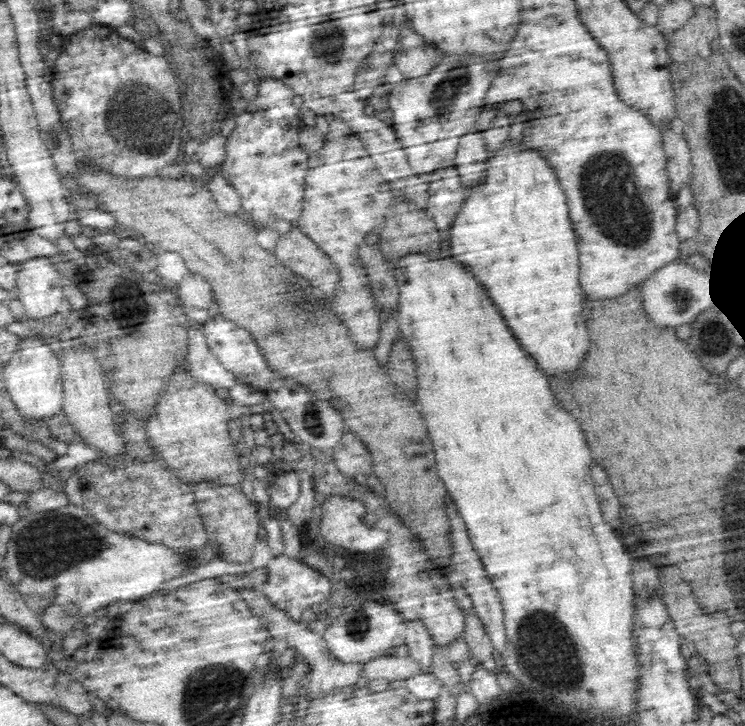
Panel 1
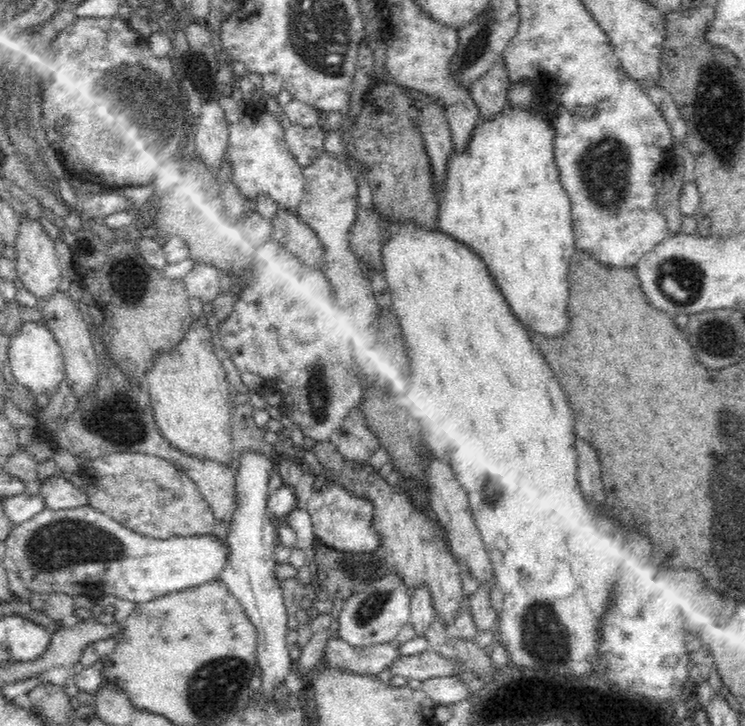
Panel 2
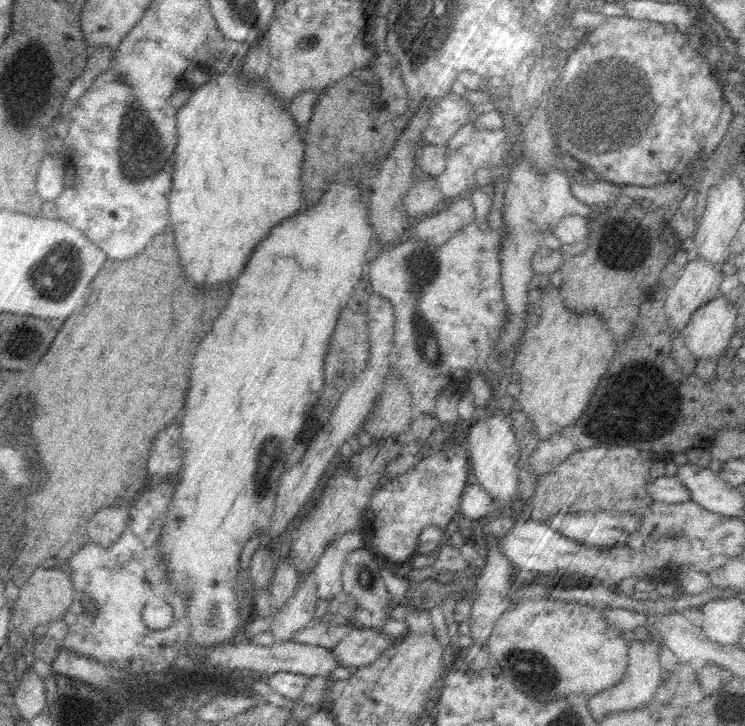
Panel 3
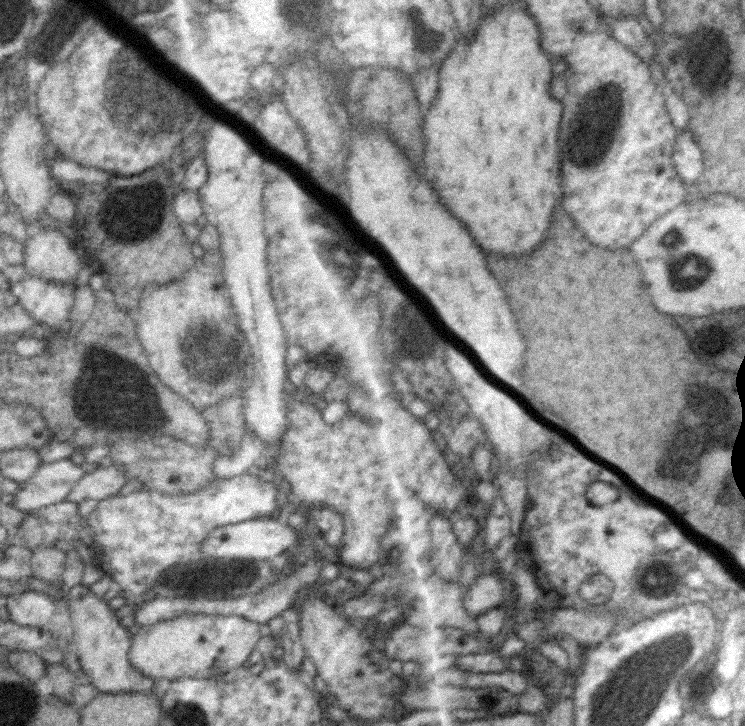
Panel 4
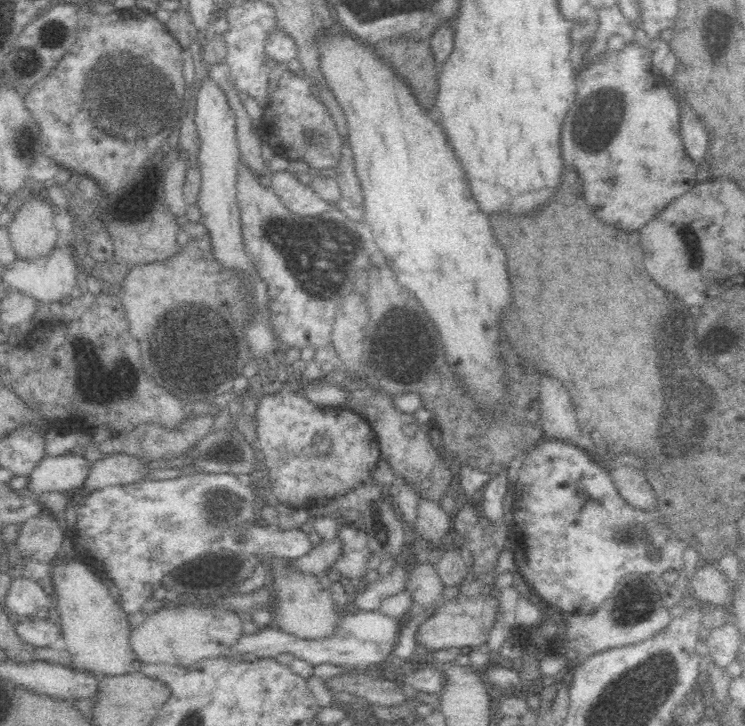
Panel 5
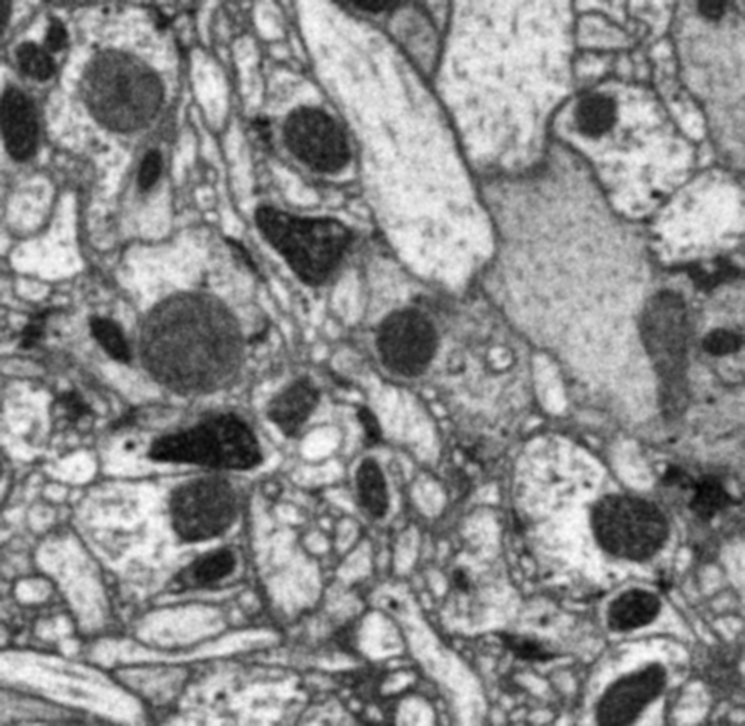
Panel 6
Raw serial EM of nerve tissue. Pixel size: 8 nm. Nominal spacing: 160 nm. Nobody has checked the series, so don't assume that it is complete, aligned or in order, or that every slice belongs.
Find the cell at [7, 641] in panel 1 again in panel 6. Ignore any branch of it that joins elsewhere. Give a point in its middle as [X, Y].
[30, 592]

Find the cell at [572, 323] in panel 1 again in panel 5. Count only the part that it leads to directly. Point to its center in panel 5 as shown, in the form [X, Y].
[504, 92]

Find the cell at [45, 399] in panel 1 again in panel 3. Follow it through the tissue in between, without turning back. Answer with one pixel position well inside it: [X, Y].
[708, 334]

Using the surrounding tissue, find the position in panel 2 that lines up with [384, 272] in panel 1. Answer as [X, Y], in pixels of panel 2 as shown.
[380, 269]

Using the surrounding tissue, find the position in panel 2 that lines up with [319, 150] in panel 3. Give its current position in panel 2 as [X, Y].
[421, 147]

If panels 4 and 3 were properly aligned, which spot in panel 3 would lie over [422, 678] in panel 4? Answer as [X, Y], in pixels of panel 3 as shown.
[332, 679]

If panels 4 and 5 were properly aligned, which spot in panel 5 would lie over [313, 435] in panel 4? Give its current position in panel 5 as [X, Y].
[297, 445]

